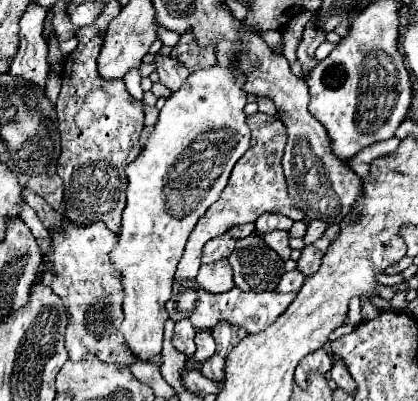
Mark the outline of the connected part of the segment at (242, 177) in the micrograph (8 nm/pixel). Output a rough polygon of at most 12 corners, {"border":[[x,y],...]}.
{"border":[[248,117],[250,147],[192,229],[174,281],[194,279],[202,247],[266,211],[304,219],[280,165],[286,129]]}

